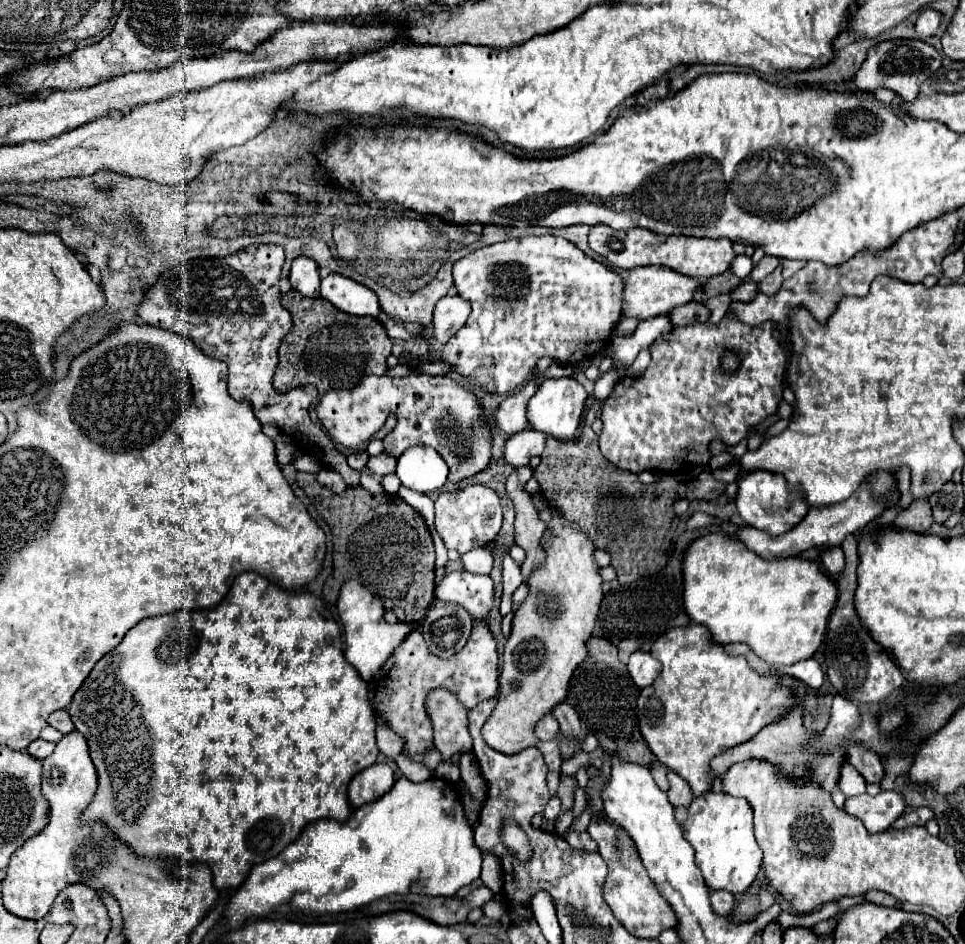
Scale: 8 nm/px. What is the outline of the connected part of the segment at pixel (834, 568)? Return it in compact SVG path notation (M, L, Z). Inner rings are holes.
M839 545L833 547L833 549L827 549L827 551L823 553L823 567L825 567L831 575L839 575L841 569L843 569L843 563L845 563L845 559L843 559L843 551L841 551Z

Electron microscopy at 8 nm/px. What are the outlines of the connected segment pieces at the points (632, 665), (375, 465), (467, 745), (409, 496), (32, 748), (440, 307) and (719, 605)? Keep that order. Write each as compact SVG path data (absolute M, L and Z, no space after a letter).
M643 651L633 653L629 657L627 667L629 667L629 673L631 673L631 677L639 689L651 685L661 671L661 663L657 659L653 659L651 653L643 653Z
M375 455L375 457L369 457L367 461L367 467L373 475L379 475L379 477L385 477L385 475L393 475L395 473L395 467L397 467L397 459L391 457L391 455Z
M435 689L427 697L427 711L435 727L435 747L441 753L441 761L473 749L473 737L467 727L467 709L461 707L449 691Z
M401 487L399 493L397 493L401 499L405 499L427 523L427 527L431 529L431 533L435 531L435 523L433 523L433 499L425 493L419 493L419 491L413 491L413 489L407 489L407 487Z
M35 739L29 747L27 747L27 753L37 757L37 759L45 759L53 753L55 749L55 743L49 743L49 741L43 741L43 739Z
M459 295L443 297L433 311L433 337L439 343L445 343L469 317L471 307Z
M711 533L697 539L687 551L683 561L685 577L685 611L687 615L705 625L717 643L745 643L749 649L775 669L783 669L801 659L809 659L821 645L829 615L835 607L837 589L833 581L819 569L815 561L803 557L789 557L779 561L765 561L753 551L747 551L733 537Z

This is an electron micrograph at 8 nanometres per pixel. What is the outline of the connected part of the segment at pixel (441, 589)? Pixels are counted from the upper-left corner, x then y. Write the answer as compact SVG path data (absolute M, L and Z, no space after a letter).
M455 571L437 585L435 595L443 601L455 601L465 611L469 611L475 621L489 621L491 617L495 591L493 581L487 575Z

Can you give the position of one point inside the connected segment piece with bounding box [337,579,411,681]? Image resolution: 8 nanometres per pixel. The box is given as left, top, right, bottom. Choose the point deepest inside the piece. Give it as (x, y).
(369, 640)

